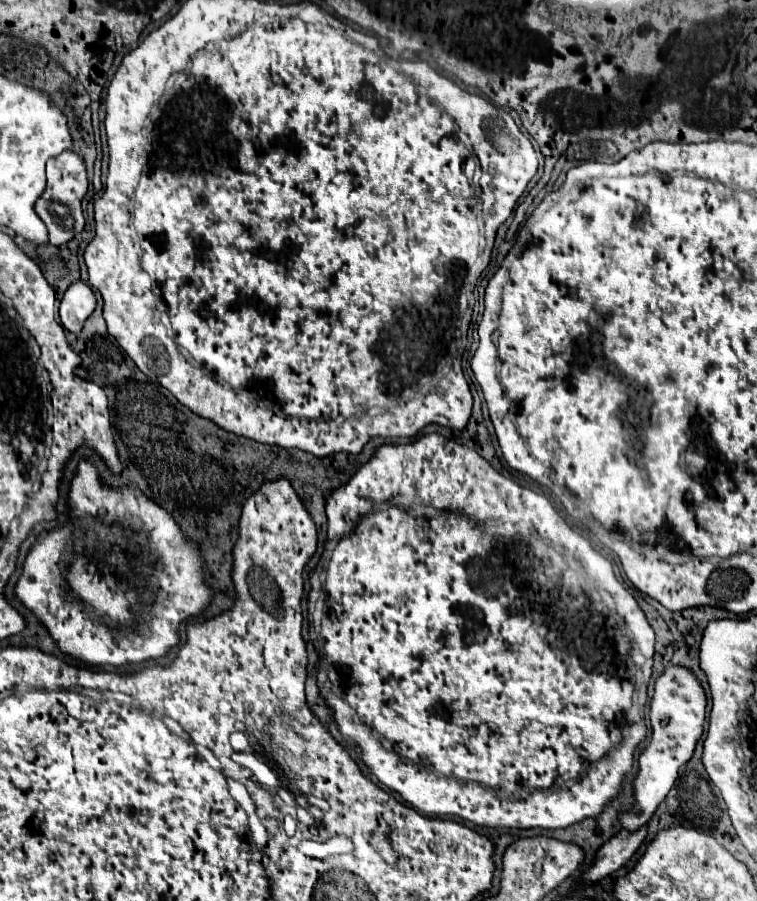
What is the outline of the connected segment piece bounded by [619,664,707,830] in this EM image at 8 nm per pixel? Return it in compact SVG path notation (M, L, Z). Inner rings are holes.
M669 664L665 672L655 680L655 696L651 700L651 714L649 714L653 736L649 746L639 756L639 774L635 778L637 804L631 812L619 816L623 828L637 830L651 818L655 808L663 802L663 798L677 780L679 768L691 758L695 744L703 734L705 706L707 706L707 696L703 684L689 668Z

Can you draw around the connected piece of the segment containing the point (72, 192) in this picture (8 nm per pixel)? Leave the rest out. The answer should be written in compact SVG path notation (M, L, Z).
M65 150L63 154L47 160L47 188L39 196L39 202L35 202L35 212L45 222L47 230L49 230L49 242L53 246L61 246L61 244L69 242L73 236L83 232L85 218L83 218L83 210L81 210L81 200L87 192L87 184L89 182L87 182L83 158L79 154L75 154L73 150Z

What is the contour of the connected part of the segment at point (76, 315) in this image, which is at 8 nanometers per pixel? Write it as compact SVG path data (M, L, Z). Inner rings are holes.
M79 280L73 282L63 294L63 300L59 304L59 318L69 332L79 334L83 322L91 316L93 310L95 310L95 294L87 284Z

